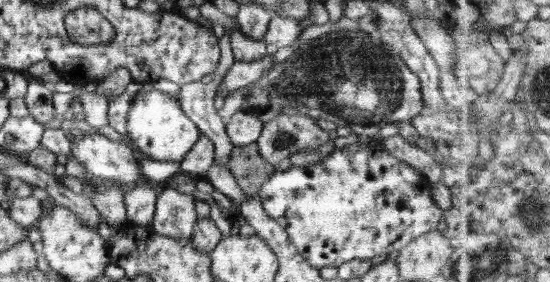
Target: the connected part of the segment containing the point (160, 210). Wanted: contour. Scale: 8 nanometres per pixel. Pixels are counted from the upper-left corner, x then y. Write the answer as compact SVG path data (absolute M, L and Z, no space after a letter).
M163 188L156 197L152 229L171 239L191 239L197 225L195 198L190 189Z

